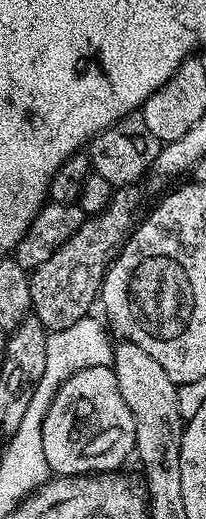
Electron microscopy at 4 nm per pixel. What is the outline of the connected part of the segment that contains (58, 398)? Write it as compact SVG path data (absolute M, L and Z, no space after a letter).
M107 366L87 367L86 370L81 370L77 374L68 374L64 379L65 382L57 389L57 394L54 395L50 405L46 406L45 417L42 421L43 427L43 451L47 458L50 470L59 477L84 477L94 473L111 473L122 468L128 457L134 452L133 444L135 443L135 419L131 419L131 411L127 411L127 403L123 403L123 395L119 395L119 387L117 380L113 374L113 370Z

